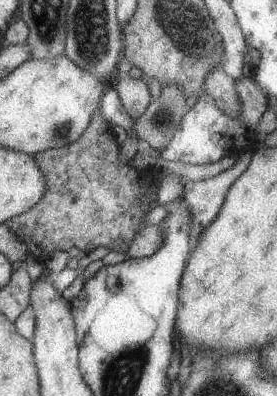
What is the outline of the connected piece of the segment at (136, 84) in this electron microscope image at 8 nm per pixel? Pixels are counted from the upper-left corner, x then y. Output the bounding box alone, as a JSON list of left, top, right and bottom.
[115,73,151,119]

